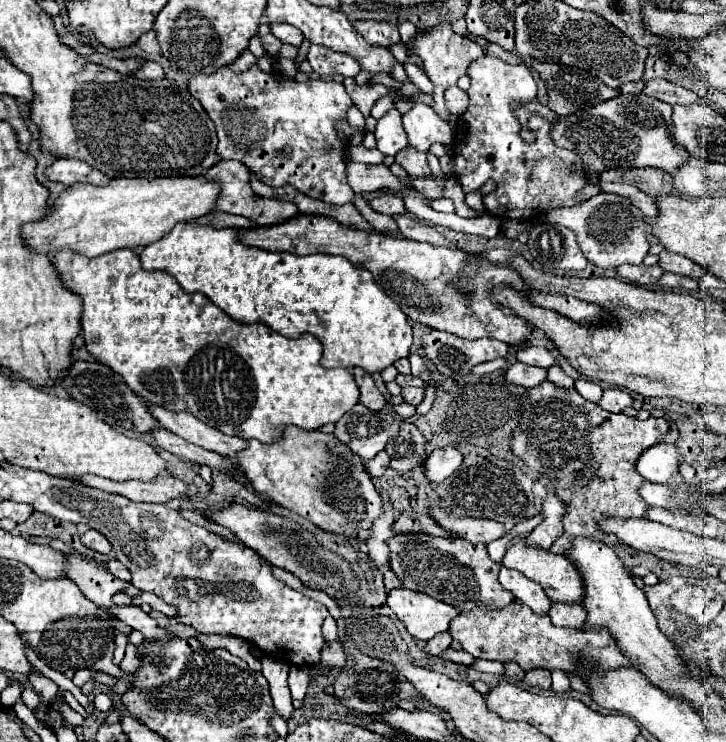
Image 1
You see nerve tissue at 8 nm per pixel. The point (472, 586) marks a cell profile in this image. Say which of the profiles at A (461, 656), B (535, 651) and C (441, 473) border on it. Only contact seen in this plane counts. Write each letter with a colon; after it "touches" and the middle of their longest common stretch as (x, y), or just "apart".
A: apart
B: touches (488, 606)
C: apart

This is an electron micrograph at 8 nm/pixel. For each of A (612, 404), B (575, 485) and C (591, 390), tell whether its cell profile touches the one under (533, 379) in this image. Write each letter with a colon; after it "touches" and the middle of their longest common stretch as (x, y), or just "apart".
A: apart
B: touches (537, 385)
C: apart

